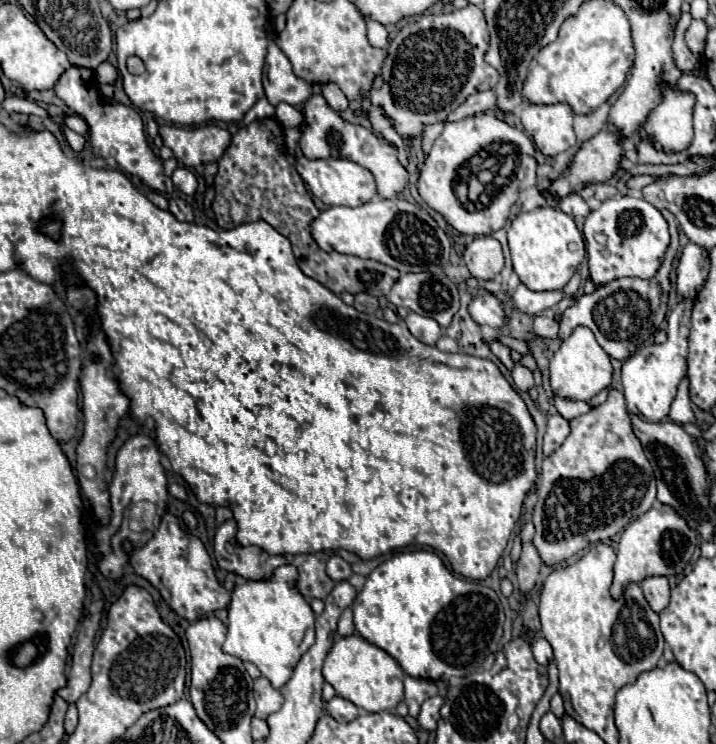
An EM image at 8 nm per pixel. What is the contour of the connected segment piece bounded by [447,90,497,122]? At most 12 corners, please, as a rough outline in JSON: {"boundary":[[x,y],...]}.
{"boundary":[[493,90],[469,96],[447,122],[463,120],[495,106]]}

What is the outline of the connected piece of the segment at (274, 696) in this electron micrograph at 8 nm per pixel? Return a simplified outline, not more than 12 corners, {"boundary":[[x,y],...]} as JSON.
{"boundary":[[267,678],[255,680],[257,718],[283,706],[283,694]]}

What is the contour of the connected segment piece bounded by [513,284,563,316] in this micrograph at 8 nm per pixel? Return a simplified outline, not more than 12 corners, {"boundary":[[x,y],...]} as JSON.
{"boundary":[[519,286],[515,306],[531,316],[553,308],[563,292],[533,292]]}

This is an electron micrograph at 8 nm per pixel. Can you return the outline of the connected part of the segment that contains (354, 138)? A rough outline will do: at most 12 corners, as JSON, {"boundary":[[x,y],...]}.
{"boundary":[[323,96],[303,106],[309,160],[347,158],[373,172],[381,198],[409,174],[371,128],[343,120]]}

